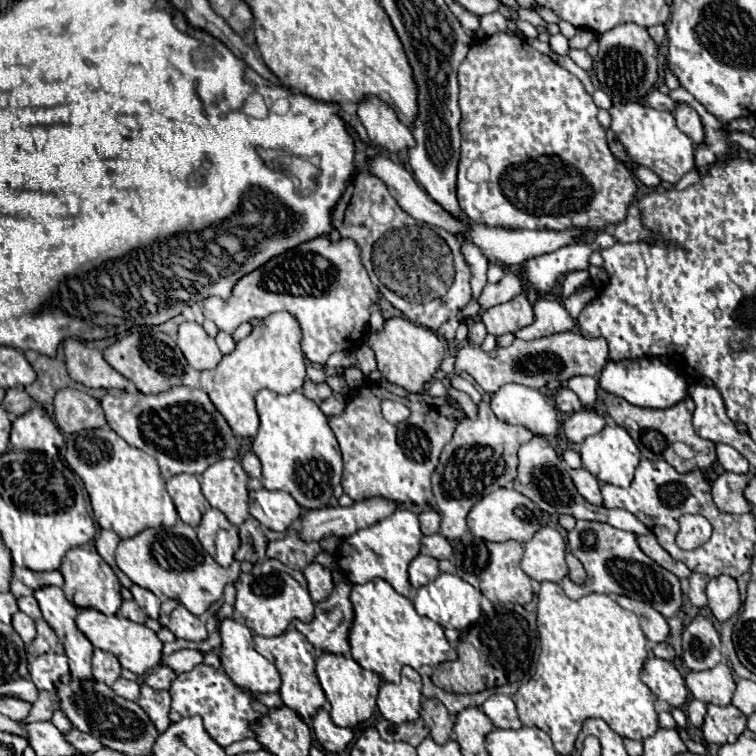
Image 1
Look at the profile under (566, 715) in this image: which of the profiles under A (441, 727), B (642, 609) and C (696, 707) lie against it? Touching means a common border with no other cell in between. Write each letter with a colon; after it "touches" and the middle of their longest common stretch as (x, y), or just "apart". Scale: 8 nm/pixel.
A: apart
B: touches (636, 616)
C: apart

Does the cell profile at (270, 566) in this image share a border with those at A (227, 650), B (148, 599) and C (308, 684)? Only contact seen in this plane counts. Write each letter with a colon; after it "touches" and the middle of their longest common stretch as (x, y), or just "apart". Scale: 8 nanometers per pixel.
A: touches (247, 626)
B: apart
C: touches (271, 636)

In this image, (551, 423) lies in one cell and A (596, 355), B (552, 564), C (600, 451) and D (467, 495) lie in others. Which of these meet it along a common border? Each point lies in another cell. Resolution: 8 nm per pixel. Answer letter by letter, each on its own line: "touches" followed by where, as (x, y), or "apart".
A: touches (520, 384)
B: apart
C: apart
D: touches (508, 422)

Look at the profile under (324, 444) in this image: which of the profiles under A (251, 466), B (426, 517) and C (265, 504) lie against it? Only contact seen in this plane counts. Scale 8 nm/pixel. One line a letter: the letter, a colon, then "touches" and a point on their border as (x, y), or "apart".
A: touches (258, 460)
B: apart
C: touches (286, 492)

